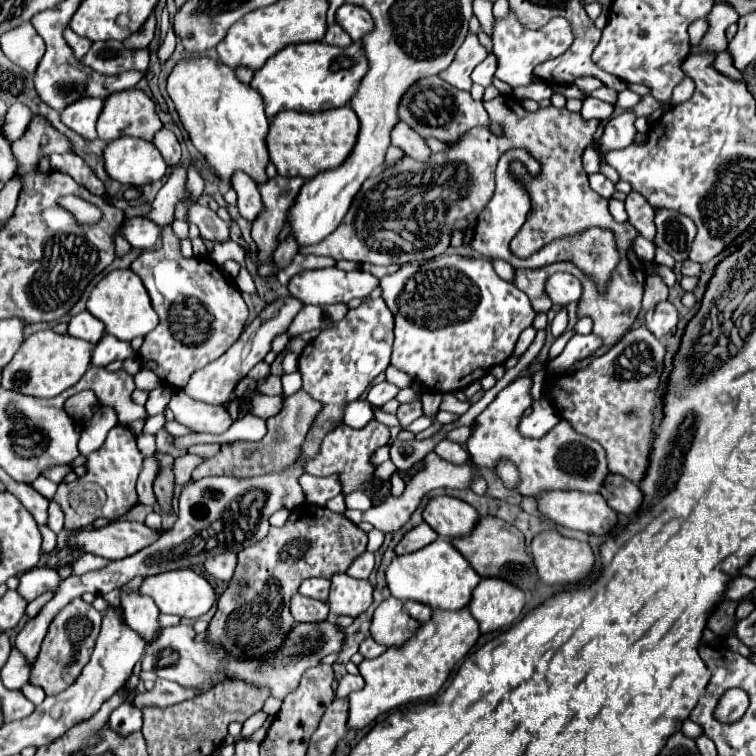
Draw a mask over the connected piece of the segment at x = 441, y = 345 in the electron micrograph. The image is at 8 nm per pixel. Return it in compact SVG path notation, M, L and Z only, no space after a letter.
M441 254L427 262L403 264L399 272L383 278L383 300L395 314L395 344L391 364L407 372L413 380L421 380L427 390L457 392L471 382L483 378L495 364L503 364L519 338L533 324L535 310L527 294L511 282L501 280L491 262L483 258L465 258L459 254Z

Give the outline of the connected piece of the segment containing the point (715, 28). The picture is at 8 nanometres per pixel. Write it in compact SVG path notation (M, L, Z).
M715 2L715 6L713 6L713 10L709 12L707 20L709 20L709 30L707 30L707 32L709 32L709 42L711 42L711 46L715 48L715 50L711 50L711 52L719 54L721 50L727 48L725 28L727 28L729 24L737 22L737 20L739 20L739 14L737 14L737 10L735 10L729 2Z

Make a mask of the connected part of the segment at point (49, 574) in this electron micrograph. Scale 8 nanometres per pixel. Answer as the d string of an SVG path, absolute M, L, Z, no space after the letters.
M37 566L37 568L27 570L21 576L17 592L31 602L39 594L43 594L43 592L49 592L49 590L55 592L55 590L59 590L59 582L63 582L63 578L59 578L59 572L55 568Z

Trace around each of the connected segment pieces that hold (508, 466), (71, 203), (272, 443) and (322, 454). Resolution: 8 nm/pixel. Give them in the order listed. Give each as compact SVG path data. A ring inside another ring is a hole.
M499 462L499 466L497 466L497 474L499 474L499 478L503 480L503 484L507 486L507 488L515 488L515 484L519 482L519 472L517 472L517 468L511 464L511 462Z
M65 196L63 198L63 206L77 218L77 222L81 224L91 224L97 222L101 218L101 210L91 206L89 202L77 198L77 196Z
M303 388L293 396L285 396L283 408L275 418L267 420L267 436L259 442L231 442L223 444L221 452L211 458L211 466L199 466L193 472L193 480L205 476L237 476L237 478L253 478L259 474L269 474L275 470L283 470L289 462L295 462L299 456L299 446L303 446L303 438L311 422L315 422L315 414L319 414L319 402L311 398Z
M371 420L361 430L349 428L347 424L339 422L339 426L335 426L335 430L331 430L331 434L327 434L327 438L323 438L323 442L319 446L319 454L315 454L315 458L303 458L303 462L307 466L305 472L313 474L313 476L323 476L323 478L327 478L331 474L339 474L343 494L361 490L369 498L373 498L373 496L377 496L377 490L373 490L371 486L381 486L383 482L379 476L375 476L377 466L371 462L371 458L373 458L375 450L385 444L389 444L389 428L377 420Z

